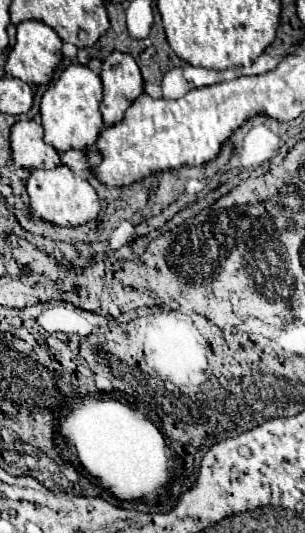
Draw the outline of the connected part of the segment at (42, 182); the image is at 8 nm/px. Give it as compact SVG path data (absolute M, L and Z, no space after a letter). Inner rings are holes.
M57 166L51 170L33 170L27 180L27 194L29 194L29 210L53 226L77 228L81 224L95 220L101 210L93 186L87 180L73 174L73 170L69 170L67 166Z

